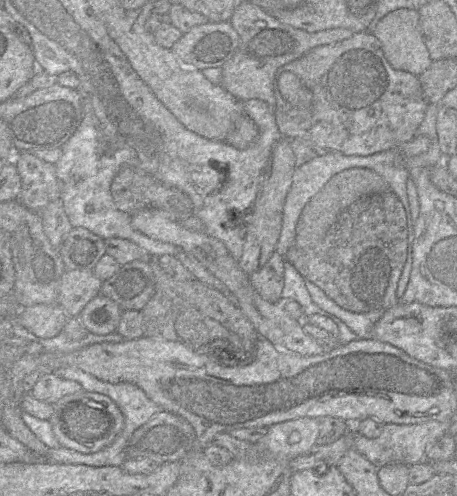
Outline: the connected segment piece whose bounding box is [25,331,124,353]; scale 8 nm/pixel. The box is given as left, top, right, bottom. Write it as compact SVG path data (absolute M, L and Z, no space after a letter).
M29 331L29 337L25 338L25 340L28 342L38 342L42 345L43 351L47 353L70 353L96 343L122 342L124 338L114 332L108 335L95 335L88 333L80 340L71 340L62 331L59 335L53 338L42 339L36 337Z

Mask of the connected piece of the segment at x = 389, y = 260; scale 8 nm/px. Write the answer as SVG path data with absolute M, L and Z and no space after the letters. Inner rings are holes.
M389 190L356 200L339 215L322 240L307 247L293 244L286 260L341 308L355 313L386 311L399 302L396 291L407 260L407 245L405 209Z

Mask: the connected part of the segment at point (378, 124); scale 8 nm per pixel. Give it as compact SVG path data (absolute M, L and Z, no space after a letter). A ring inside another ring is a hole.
M354 33L350 38L311 49L302 57L280 67L274 76L274 112L282 137L292 141L306 140L328 151L345 155L367 156L389 149L398 149L410 142L422 123L427 102L419 76L394 69L385 57L381 45L373 33ZM282 73L293 73L312 92L312 105L307 110L298 110L285 101L278 81Z

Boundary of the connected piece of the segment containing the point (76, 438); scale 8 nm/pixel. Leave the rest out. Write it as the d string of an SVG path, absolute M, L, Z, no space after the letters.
M85 390L65 395L54 403L49 421L61 447L86 454L98 452L110 445L124 427L124 415L112 399Z

